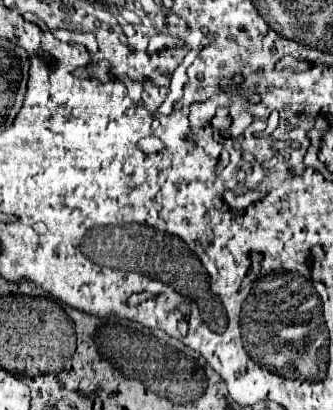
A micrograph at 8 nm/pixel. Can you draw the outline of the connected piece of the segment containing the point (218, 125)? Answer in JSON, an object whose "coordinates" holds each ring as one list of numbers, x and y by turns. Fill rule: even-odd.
{"coordinates":[[219,107,215,117,211,119,211,127,213,127,213,129,229,129,229,125,231,125,229,109,227,109,227,107]]}

